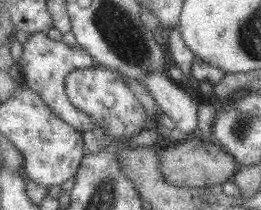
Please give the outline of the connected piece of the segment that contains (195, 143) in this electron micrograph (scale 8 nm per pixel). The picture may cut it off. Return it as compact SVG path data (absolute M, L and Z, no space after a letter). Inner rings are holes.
M194 133L186 136L175 145L159 149L159 167L163 179L174 186L187 188L203 188L210 185L221 185L231 179L238 170L237 163L219 144L209 142Z

